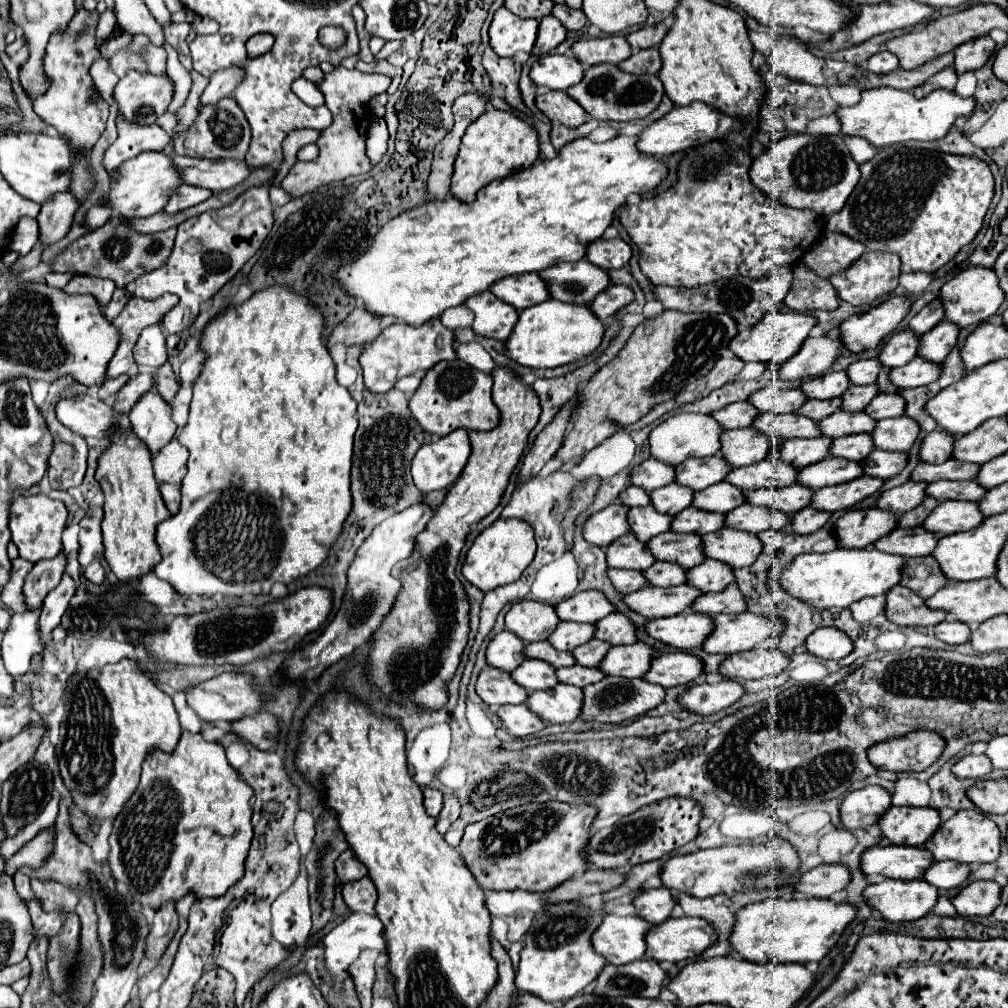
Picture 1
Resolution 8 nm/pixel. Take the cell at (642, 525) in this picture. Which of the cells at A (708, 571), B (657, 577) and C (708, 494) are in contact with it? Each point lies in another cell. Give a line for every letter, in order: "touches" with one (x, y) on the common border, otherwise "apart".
A: apart
B: apart
C: apart

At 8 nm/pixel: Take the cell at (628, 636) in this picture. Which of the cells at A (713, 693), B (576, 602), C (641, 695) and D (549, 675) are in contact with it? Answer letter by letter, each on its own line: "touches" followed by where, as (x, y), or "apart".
A: apart
B: touches (605, 616)
C: apart
D: apart

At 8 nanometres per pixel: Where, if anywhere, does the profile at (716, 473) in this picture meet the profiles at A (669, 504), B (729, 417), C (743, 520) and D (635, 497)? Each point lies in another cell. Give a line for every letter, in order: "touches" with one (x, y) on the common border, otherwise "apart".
A: touches (685, 486)
B: apart
C: apart
D: apart

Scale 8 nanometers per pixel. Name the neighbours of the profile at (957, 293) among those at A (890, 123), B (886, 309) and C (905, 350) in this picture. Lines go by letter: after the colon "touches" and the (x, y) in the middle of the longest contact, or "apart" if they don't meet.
A: apart
B: apart
C: apart

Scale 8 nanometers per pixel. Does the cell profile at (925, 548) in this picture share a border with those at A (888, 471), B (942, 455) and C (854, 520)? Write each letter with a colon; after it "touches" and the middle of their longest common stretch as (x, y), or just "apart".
A: apart
B: apart
C: touches (886, 534)

